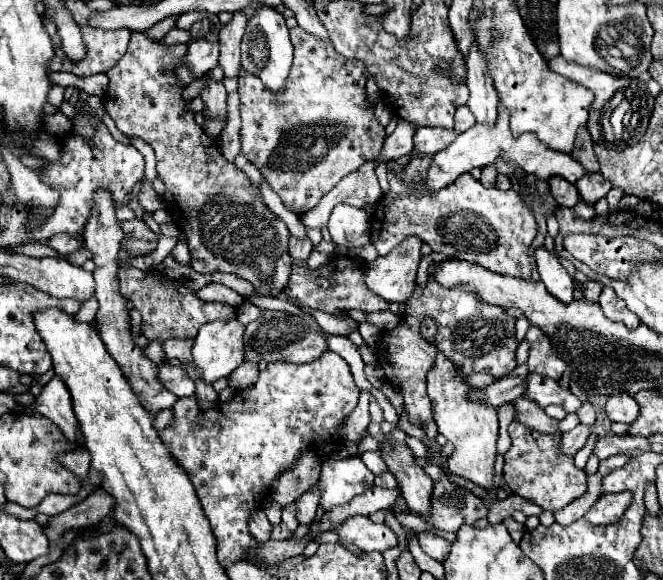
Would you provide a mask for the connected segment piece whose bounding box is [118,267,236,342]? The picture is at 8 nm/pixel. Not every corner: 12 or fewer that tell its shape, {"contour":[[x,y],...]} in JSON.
{"contour":[[122,268],[122,296],[152,340],[196,338],[202,324],[234,320],[158,270]]}

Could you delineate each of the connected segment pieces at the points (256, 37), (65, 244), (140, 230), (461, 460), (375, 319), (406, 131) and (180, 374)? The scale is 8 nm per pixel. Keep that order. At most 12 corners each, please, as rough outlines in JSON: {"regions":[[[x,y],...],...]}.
{"regions":[[[262,6],[246,24],[242,68],[280,92],[292,42],[280,12]],[[56,234],[48,246],[60,254],[70,254],[82,248],[82,238]],[[142,220],[121,222],[126,235],[154,240],[156,234]],[[438,354],[428,372],[448,470],[494,486],[498,416]],[[389,310],[367,315],[367,322],[392,330],[402,317]],[[400,120],[374,164],[412,152],[414,124]],[[160,366],[160,384],[176,396],[192,396],[196,384],[182,366]]]}

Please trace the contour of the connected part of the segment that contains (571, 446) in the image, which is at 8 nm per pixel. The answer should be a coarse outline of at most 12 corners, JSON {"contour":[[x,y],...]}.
{"contour":[[576,426],[562,434],[560,454],[576,456],[592,426]]}

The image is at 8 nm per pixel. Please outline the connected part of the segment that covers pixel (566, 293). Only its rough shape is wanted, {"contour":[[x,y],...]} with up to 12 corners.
{"contour":[[546,248],[534,252],[546,290],[570,304],[574,282]]}

